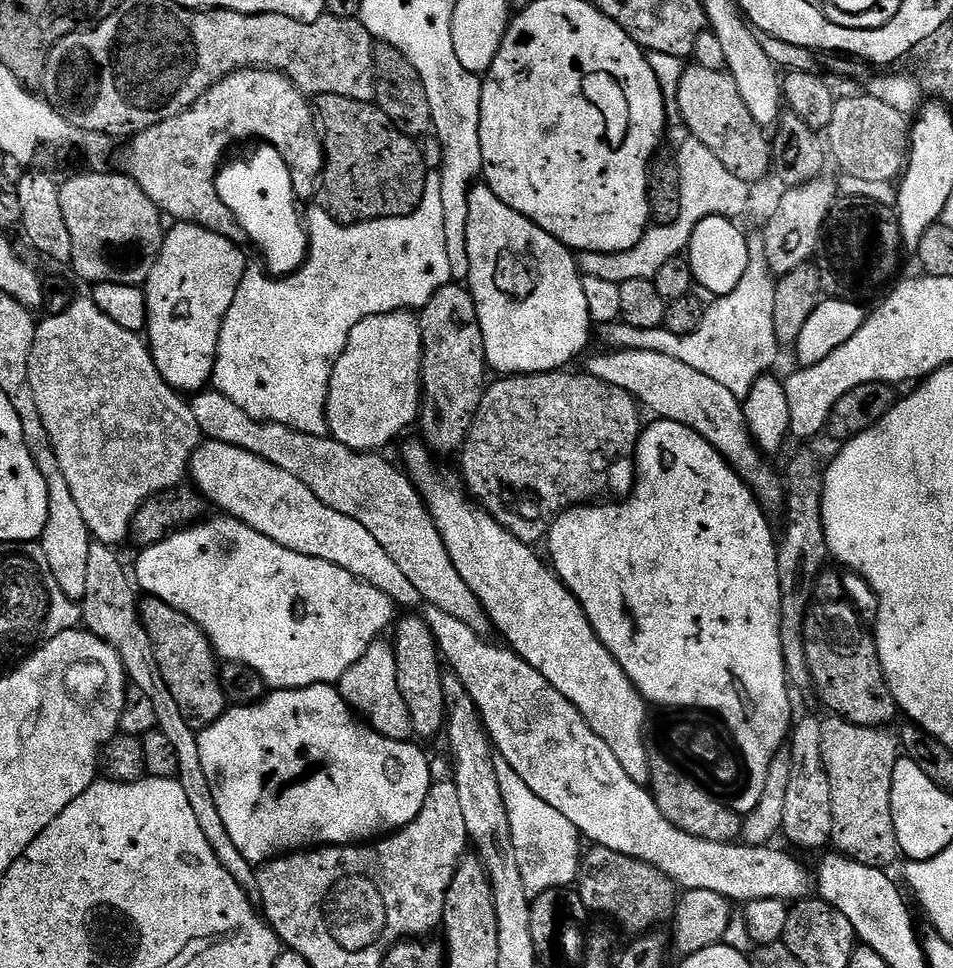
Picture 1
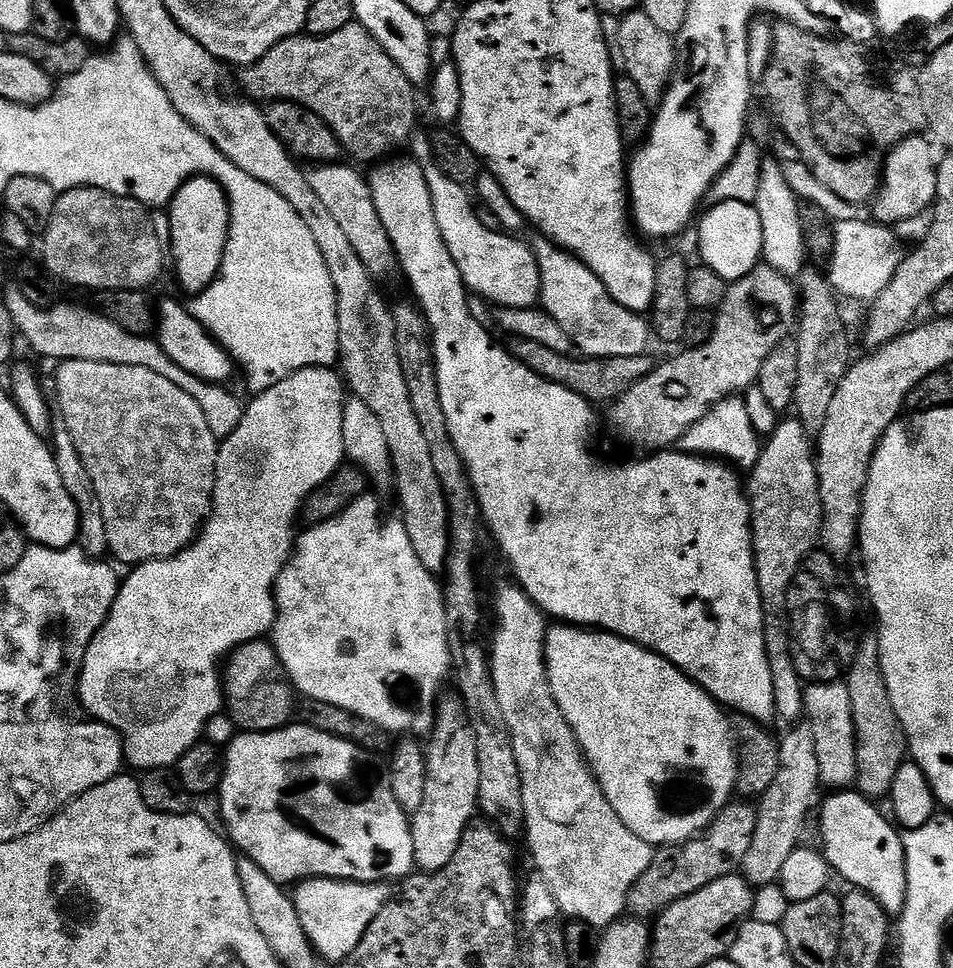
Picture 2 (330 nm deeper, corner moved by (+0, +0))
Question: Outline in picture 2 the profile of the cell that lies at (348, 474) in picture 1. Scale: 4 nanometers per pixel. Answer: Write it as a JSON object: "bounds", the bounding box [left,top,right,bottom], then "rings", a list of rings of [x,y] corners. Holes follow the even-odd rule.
{"bounds":[2,286,244,438],"rings":[[[12,286],[8,293],[3,293],[2,298],[10,310],[10,318],[14,322],[19,339],[23,343],[25,340],[38,355],[45,356],[48,360],[56,360],[55,362],[63,362],[65,360],[106,362],[114,366],[142,366],[142,370],[154,370],[154,374],[162,374],[162,378],[170,378],[170,382],[174,382],[174,386],[186,390],[186,394],[190,394],[190,398],[194,398],[194,402],[198,402],[198,406],[202,406],[202,415],[206,417],[210,430],[218,438],[227,438],[236,429],[242,417],[244,417],[242,400],[240,404],[239,398],[234,393],[227,392],[227,387],[224,384],[211,384],[202,378],[194,378],[194,374],[186,374],[186,370],[182,370],[182,366],[178,366],[178,362],[170,362],[166,350],[162,350],[159,339],[152,336],[130,334],[130,330],[110,322],[96,310],[91,312],[88,308],[75,308],[74,305],[63,304],[63,302],[57,303],[51,308],[39,308],[34,306],[34,302],[26,299],[26,294],[22,294],[19,287],[16,286]]]}

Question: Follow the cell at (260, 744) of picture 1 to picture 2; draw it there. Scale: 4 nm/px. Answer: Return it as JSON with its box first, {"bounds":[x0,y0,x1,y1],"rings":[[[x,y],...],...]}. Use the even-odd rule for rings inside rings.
{"bounds":[218,722,416,886],"rings":[[[293,722],[288,727],[273,732],[240,732],[226,745],[223,757],[224,777],[218,789],[218,797],[220,796],[220,812],[228,827],[227,839],[247,859],[258,862],[258,866],[262,866],[262,870],[266,870],[266,874],[270,874],[270,878],[274,878],[280,885],[292,886],[301,880],[356,880],[359,884],[379,884],[393,882],[392,880],[400,882],[413,875],[416,859],[409,813],[398,806],[398,798],[394,798],[394,790],[388,785],[381,769],[379,772],[372,765],[373,757],[354,742],[324,733],[309,724]]]}

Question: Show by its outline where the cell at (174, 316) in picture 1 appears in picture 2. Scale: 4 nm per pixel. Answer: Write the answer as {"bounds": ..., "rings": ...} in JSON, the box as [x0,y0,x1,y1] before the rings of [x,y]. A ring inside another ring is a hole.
{"bounds":[167,176,230,294],"rings":[[[192,176],[175,192],[167,212],[168,232],[172,235],[170,260],[176,263],[176,276],[188,294],[205,292],[218,279],[224,261],[230,226],[228,195],[217,180]]]}

